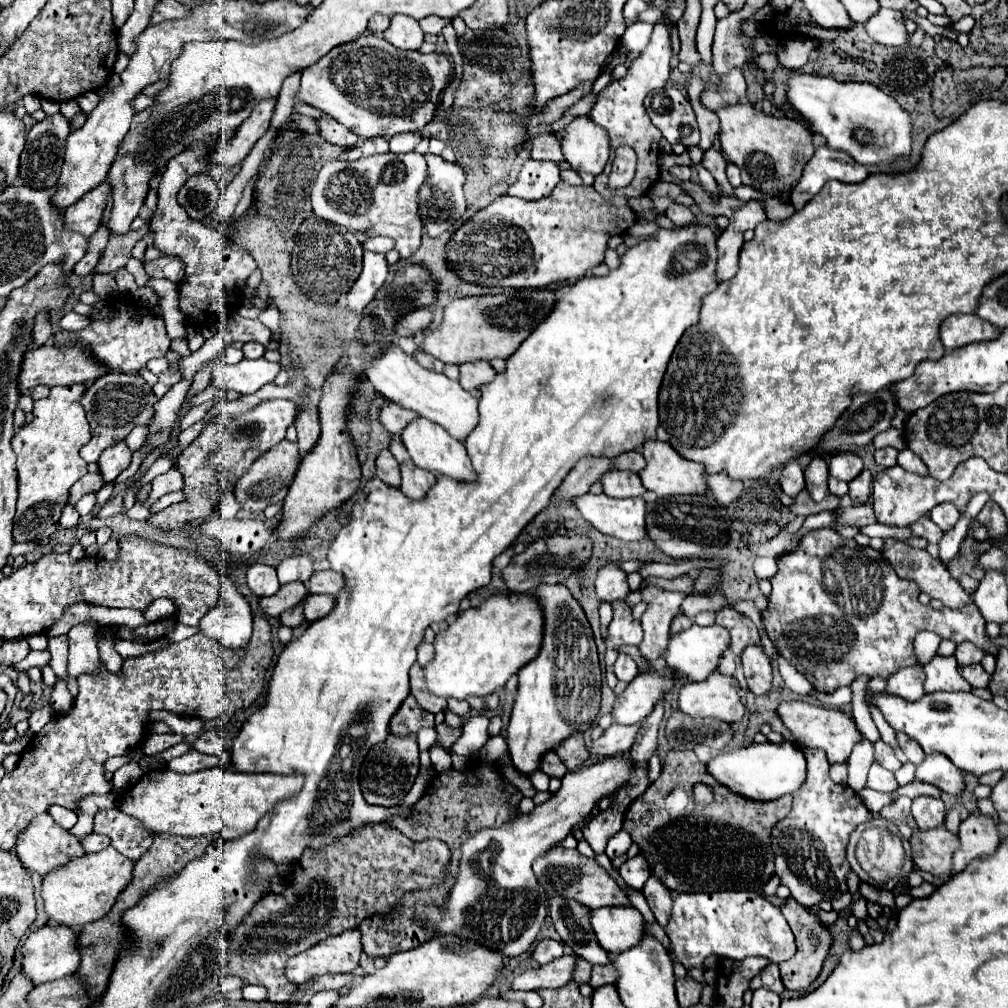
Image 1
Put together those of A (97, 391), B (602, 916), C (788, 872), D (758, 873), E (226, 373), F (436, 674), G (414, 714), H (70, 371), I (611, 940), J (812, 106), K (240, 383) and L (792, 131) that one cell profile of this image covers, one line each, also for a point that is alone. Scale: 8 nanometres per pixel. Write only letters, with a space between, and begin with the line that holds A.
A
B I
C
D
E K
F
G
H
J
L

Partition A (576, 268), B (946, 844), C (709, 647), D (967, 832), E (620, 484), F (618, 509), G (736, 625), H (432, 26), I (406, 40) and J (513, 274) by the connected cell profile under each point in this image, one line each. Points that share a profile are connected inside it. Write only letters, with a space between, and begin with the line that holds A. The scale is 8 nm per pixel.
A J
B
C
D
E
F
G
H
I

